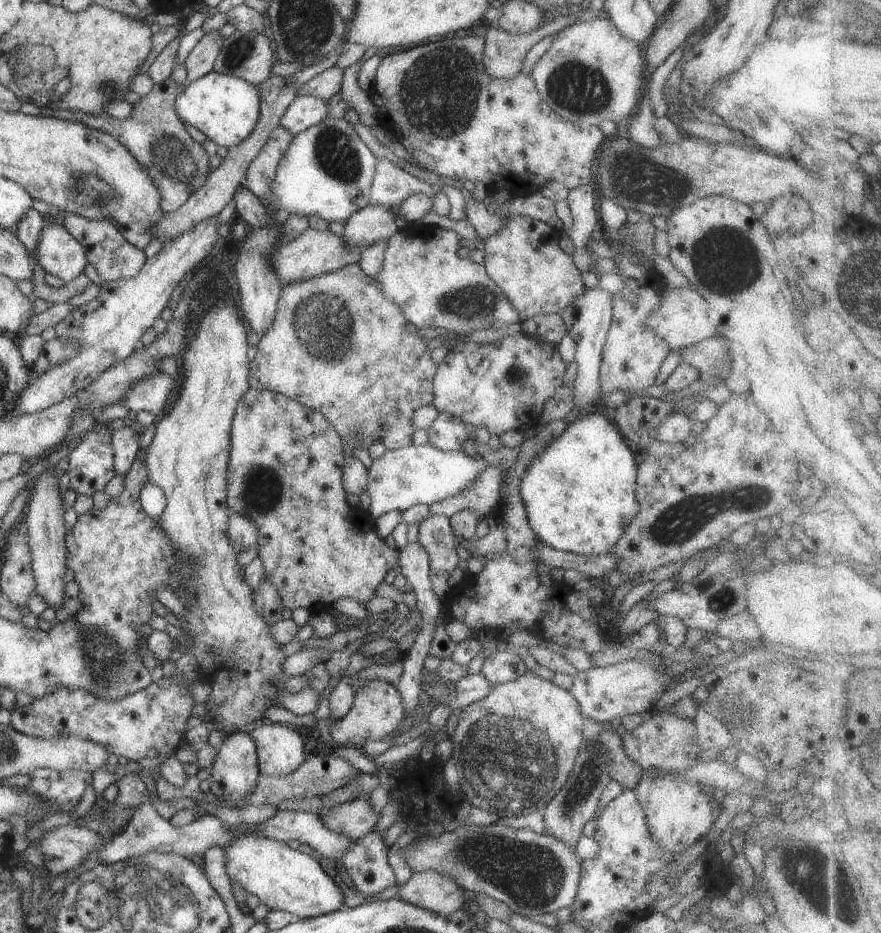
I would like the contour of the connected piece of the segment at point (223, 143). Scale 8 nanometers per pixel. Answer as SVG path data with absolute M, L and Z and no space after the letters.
M209 74L185 84L185 90L175 102L176 112L182 121L204 133L218 147L230 149L250 136L261 114L259 90L240 78L219 74Z

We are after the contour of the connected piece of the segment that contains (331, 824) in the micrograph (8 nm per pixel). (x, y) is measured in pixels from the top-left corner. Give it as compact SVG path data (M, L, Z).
M356 798L352 802L340 804L330 810L321 820L324 828L359 840L362 836L374 831L382 812L377 812L372 807L372 801Z

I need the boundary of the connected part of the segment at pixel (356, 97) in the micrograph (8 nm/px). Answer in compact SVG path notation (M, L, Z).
M362 60L345 69L345 74L339 92L341 99L360 116L360 121L366 127L378 126L376 106L371 102L369 94L357 80L362 67Z

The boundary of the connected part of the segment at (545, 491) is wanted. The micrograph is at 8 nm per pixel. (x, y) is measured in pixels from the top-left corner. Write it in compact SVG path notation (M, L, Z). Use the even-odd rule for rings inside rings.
M594 409L583 415L554 438L534 456L522 482L520 496L524 500L530 527L541 543L554 550L576 553L578 556L596 556L612 553L626 526L640 512L636 497L636 476L639 458L624 442L618 428L604 418L604 411Z

